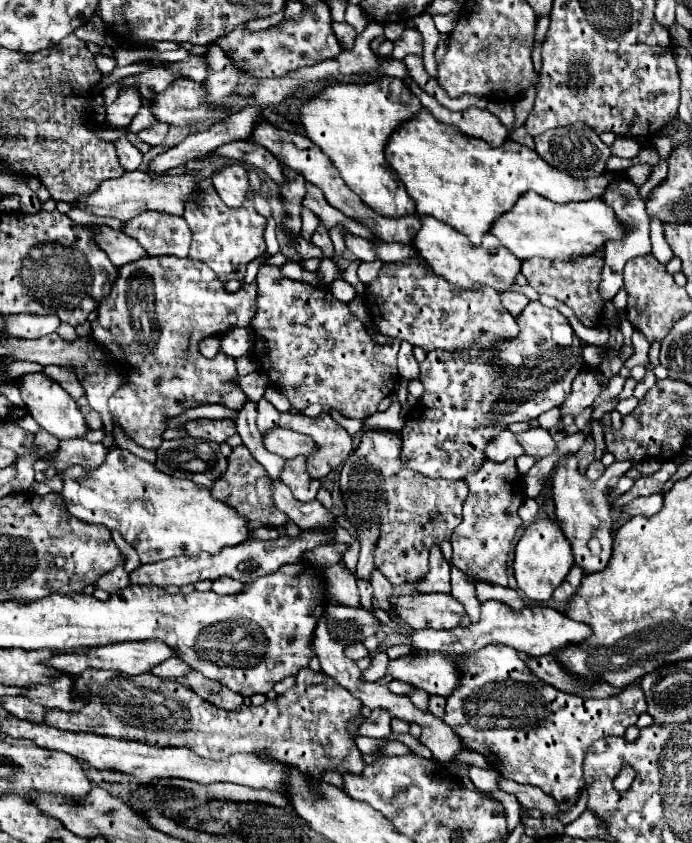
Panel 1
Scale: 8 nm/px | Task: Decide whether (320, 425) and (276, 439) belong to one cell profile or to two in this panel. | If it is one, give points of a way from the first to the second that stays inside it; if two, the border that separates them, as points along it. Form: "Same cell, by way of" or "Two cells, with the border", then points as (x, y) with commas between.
Two cells, with the border (278, 427), (300, 432), (313, 439), (316, 452), (306, 457)

